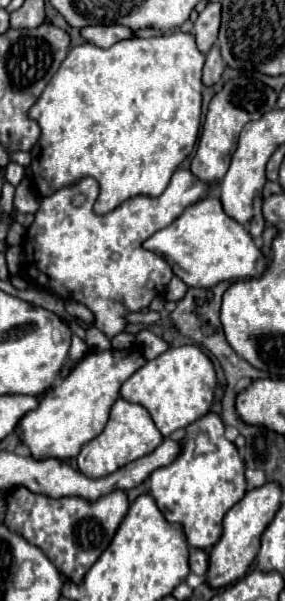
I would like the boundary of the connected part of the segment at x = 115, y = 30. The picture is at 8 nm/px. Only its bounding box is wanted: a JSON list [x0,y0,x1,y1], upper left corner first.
[81,25,133,47]

